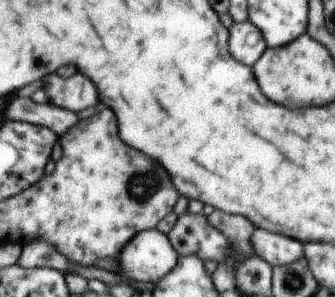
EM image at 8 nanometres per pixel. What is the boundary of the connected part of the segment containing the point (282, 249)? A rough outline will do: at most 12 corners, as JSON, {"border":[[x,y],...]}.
{"border":[[262,228],[252,234],[253,254],[271,267],[302,254],[302,244]]}

